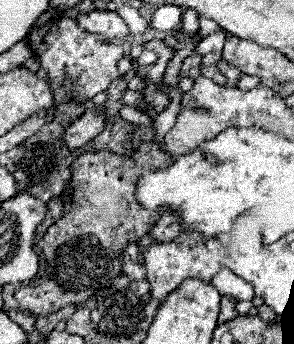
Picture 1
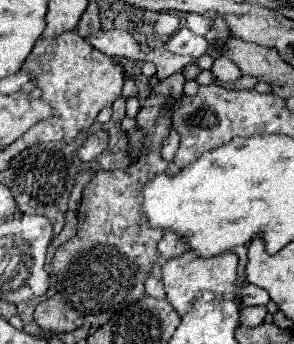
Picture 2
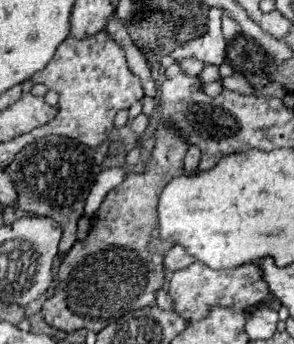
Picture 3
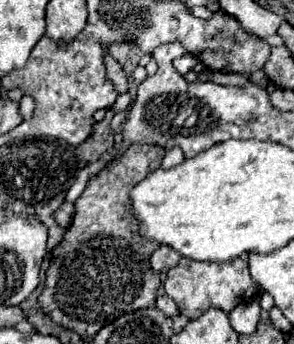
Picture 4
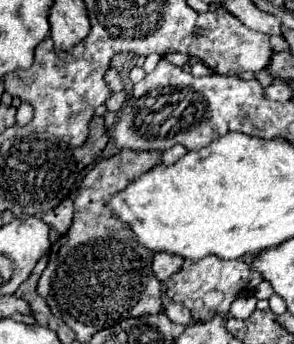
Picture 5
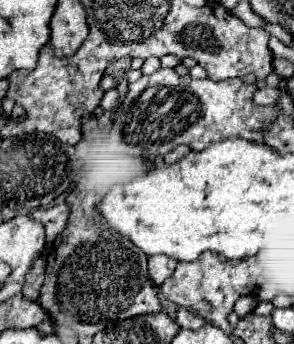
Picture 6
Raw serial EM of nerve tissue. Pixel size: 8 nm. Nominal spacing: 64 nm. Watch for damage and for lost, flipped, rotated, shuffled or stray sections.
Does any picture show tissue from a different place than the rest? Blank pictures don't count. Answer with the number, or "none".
none

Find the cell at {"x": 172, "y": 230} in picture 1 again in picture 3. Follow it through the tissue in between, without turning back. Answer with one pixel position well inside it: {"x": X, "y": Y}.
{"x": 176, "y": 259}

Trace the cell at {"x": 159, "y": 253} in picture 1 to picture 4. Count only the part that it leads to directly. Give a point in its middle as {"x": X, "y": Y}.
{"x": 194, "y": 286}

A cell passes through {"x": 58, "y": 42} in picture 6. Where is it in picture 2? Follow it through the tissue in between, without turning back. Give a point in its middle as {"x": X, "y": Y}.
{"x": 65, "y": 10}

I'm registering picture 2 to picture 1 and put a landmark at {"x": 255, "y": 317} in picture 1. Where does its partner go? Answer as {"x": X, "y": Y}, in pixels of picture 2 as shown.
{"x": 274, "y": 324}

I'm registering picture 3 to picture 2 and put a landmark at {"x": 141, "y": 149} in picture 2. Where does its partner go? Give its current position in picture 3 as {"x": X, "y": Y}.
{"x": 162, "y": 154}

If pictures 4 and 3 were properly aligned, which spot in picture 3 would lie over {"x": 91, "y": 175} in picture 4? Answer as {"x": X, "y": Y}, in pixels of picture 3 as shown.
{"x": 110, "y": 182}

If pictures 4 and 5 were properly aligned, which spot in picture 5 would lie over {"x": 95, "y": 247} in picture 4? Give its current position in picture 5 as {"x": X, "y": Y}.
{"x": 94, "y": 250}

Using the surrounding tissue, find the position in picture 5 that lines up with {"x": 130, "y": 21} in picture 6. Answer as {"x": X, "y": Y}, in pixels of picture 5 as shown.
{"x": 132, "y": 23}

